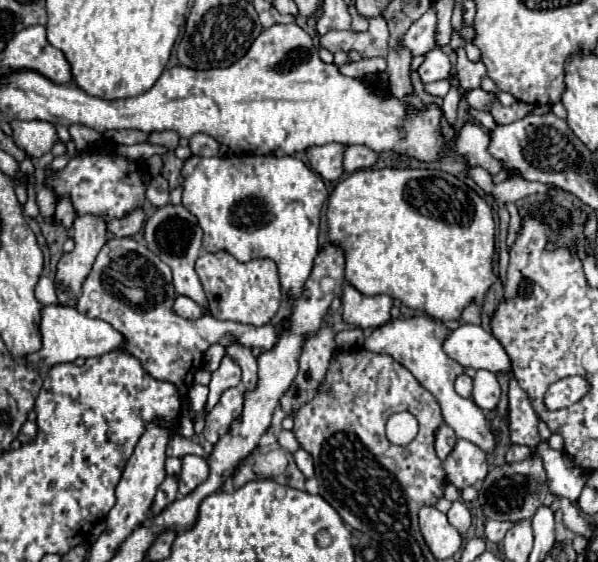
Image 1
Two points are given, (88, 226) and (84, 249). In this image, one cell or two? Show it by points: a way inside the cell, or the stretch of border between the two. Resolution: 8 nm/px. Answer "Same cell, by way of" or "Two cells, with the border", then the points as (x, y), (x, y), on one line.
Same cell, by way of (86, 238)

